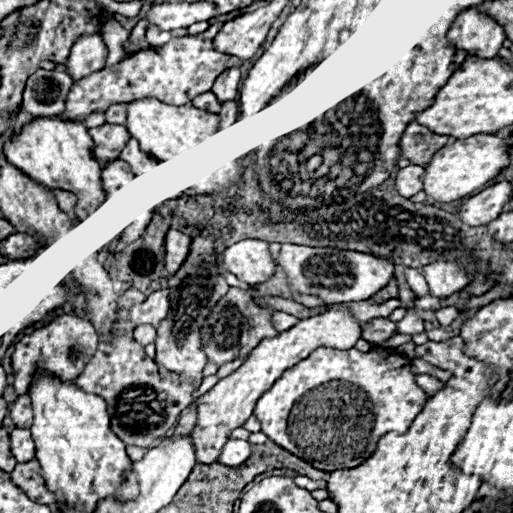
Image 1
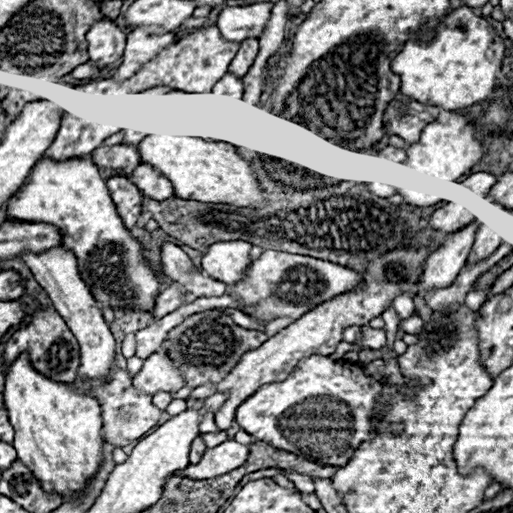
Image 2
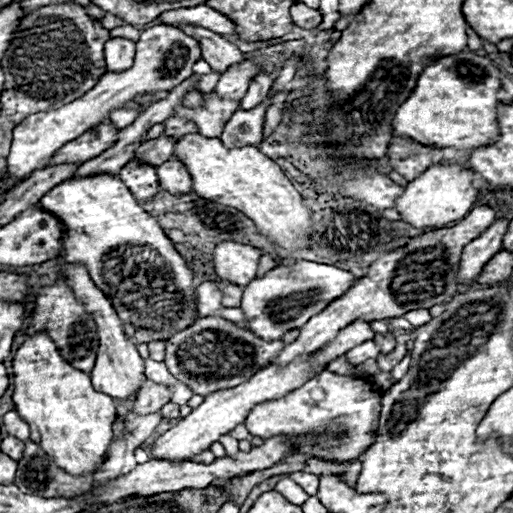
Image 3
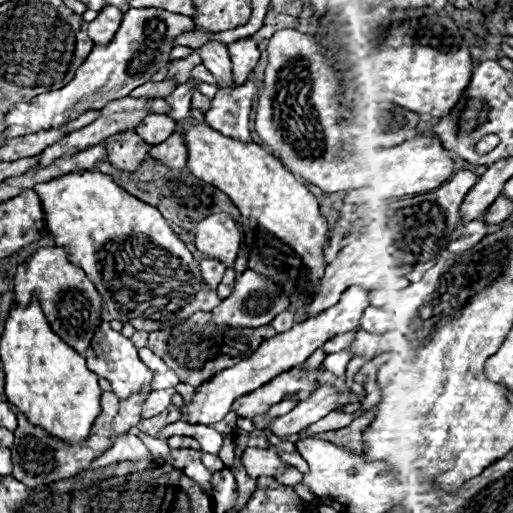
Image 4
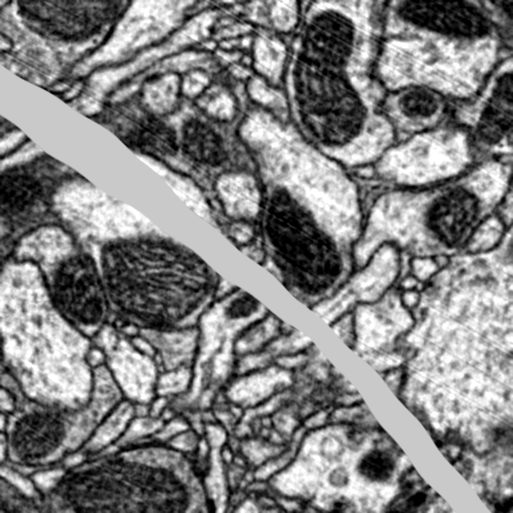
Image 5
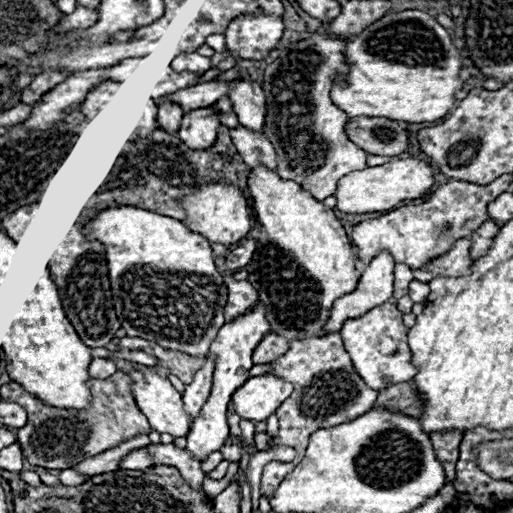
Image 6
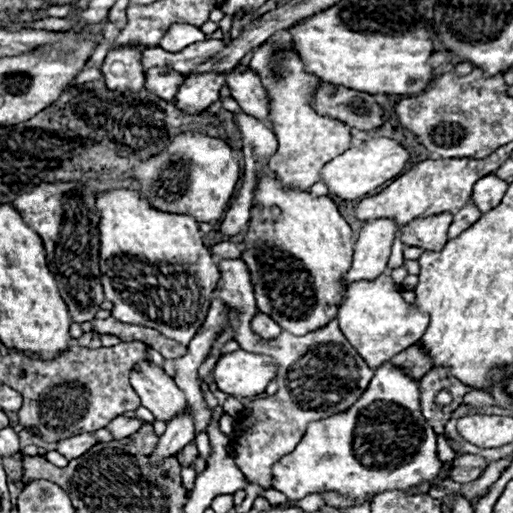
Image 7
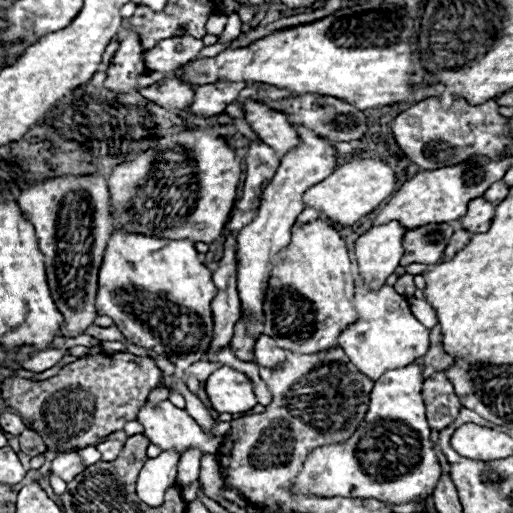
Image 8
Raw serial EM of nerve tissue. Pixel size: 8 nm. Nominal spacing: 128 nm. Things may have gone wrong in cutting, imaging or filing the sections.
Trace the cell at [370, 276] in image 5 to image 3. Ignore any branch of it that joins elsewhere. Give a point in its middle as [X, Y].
[220, 413]

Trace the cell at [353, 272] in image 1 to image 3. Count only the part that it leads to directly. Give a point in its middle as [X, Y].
[289, 296]

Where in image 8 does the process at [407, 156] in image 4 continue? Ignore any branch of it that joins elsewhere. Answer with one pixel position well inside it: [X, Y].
[356, 189]

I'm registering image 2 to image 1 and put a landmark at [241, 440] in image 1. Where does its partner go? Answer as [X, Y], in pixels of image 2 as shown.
[229, 444]

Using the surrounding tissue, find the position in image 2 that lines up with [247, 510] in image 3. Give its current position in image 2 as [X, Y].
[236, 500]

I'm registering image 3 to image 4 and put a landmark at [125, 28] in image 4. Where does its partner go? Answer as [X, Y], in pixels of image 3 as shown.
[142, 42]

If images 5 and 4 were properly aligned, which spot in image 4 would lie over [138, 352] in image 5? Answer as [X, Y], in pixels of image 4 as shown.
[138, 365]

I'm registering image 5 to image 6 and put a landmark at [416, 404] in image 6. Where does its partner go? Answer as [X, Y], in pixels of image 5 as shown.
[424, 381]

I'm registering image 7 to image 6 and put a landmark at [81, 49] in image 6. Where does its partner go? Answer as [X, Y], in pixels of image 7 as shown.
[98, 41]

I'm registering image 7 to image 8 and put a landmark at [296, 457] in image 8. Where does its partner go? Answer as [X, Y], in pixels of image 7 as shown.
[296, 440]

